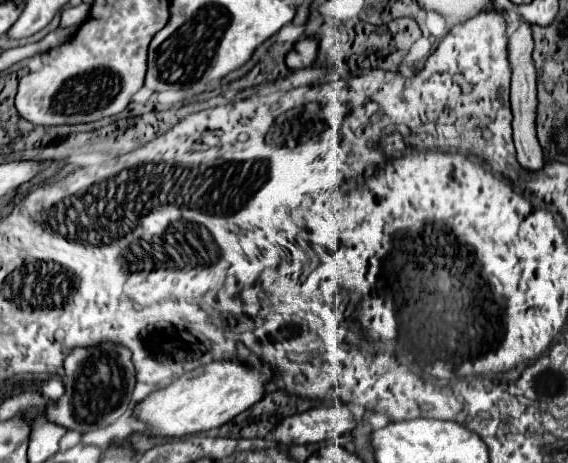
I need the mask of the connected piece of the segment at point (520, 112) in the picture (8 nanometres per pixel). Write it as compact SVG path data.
M526 22L520 24L520 28L516 32L510 34L510 64L512 64L512 114L514 114L514 144L516 144L516 152L518 152L518 160L524 168L528 170L538 170L542 168L542 148L538 144L536 138L536 70L532 64L532 34L530 34L530 26Z

